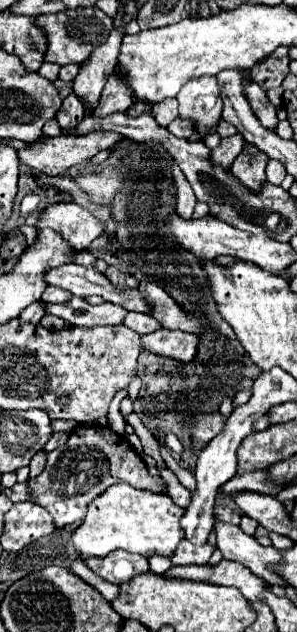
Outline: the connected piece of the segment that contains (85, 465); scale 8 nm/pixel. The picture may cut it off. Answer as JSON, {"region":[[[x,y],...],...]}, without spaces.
{"region":[[[78,427],[72,431],[64,445],[48,453],[46,469],[36,479],[28,481],[34,503],[50,511],[58,529],[84,519],[86,507],[116,483],[128,483],[152,493],[166,493],[164,479],[150,475],[144,461],[128,441],[108,427]]]}

